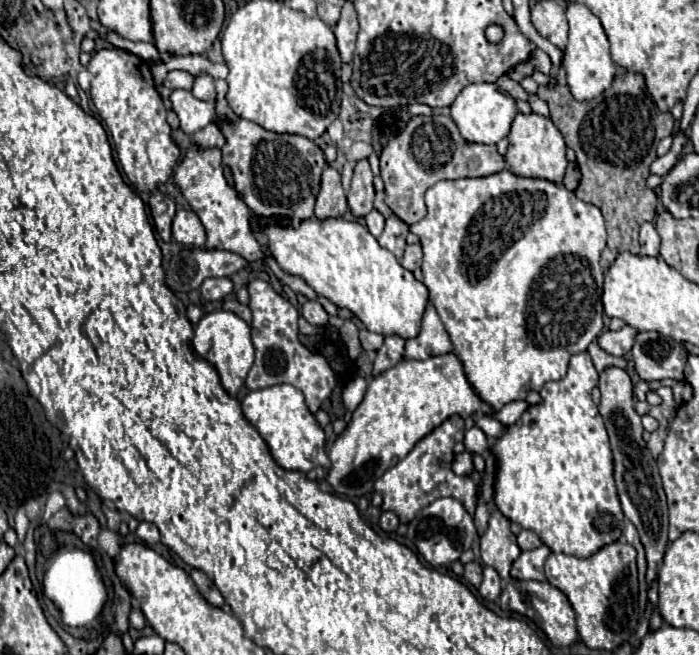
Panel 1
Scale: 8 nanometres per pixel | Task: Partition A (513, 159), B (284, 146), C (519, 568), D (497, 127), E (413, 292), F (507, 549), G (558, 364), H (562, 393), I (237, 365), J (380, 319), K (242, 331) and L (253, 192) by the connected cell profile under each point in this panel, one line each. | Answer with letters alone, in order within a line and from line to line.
A
B L
C
D
E J
F
G
H
I K

